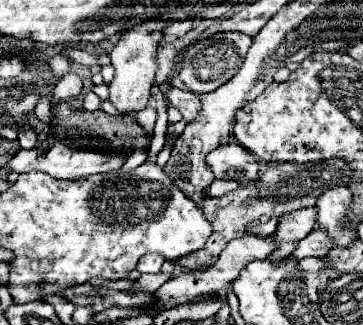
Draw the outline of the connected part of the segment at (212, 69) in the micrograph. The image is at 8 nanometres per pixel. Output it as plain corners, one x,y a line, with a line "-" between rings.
218,32
218,34
212,34
210,38
196,40
194,44
186,46
182,52
180,80
186,84
188,90
194,90
196,94
214,92
224,82
228,82
234,76
234,72
240,70
250,44
252,44
252,38
240,32

